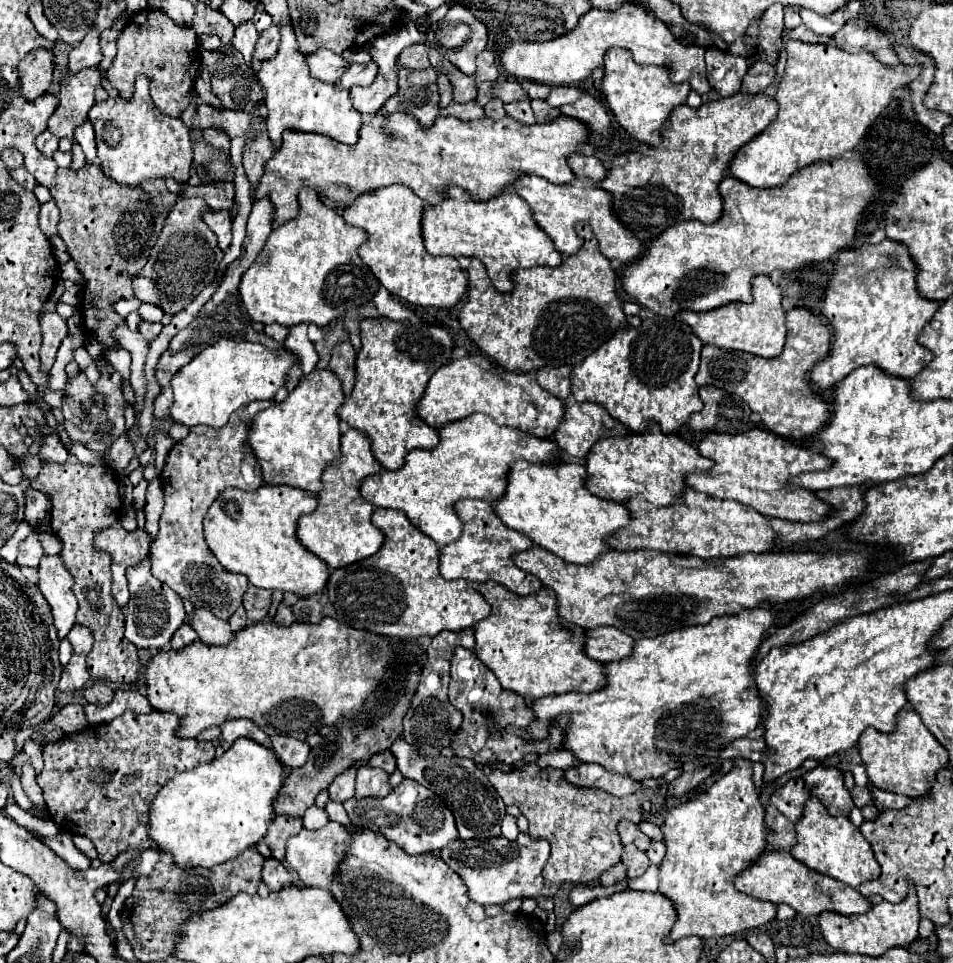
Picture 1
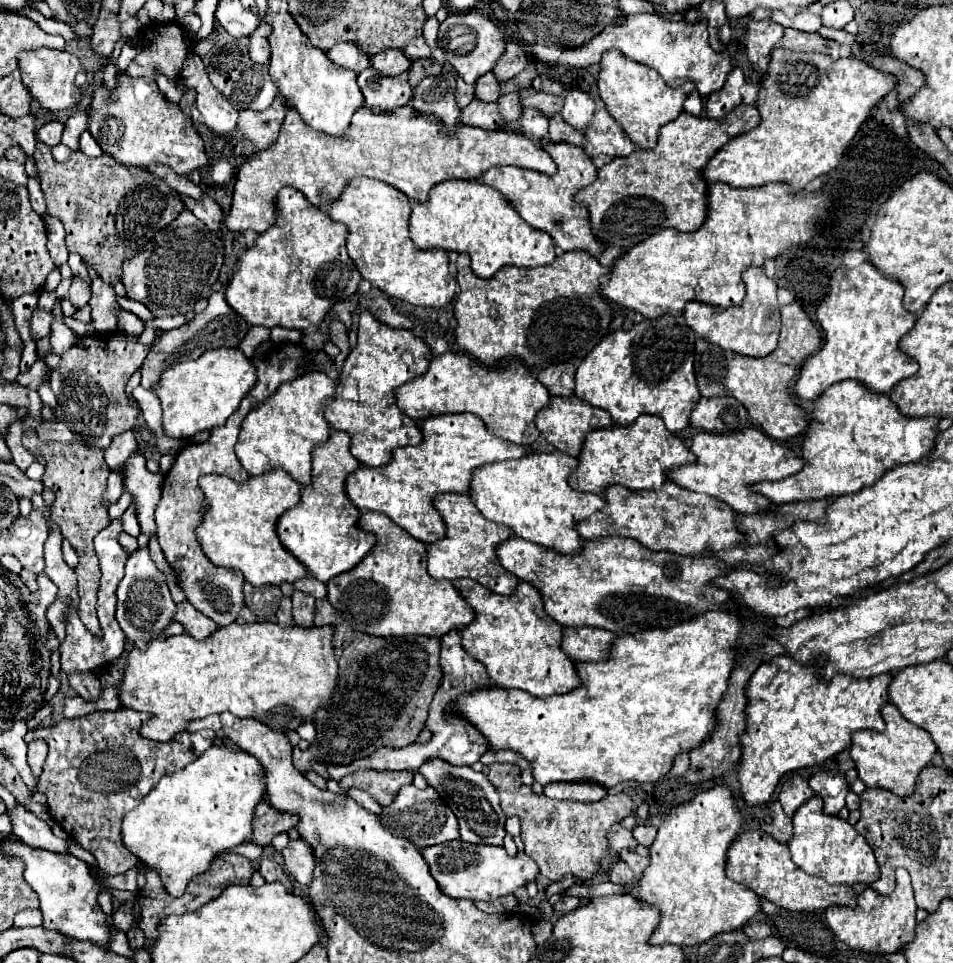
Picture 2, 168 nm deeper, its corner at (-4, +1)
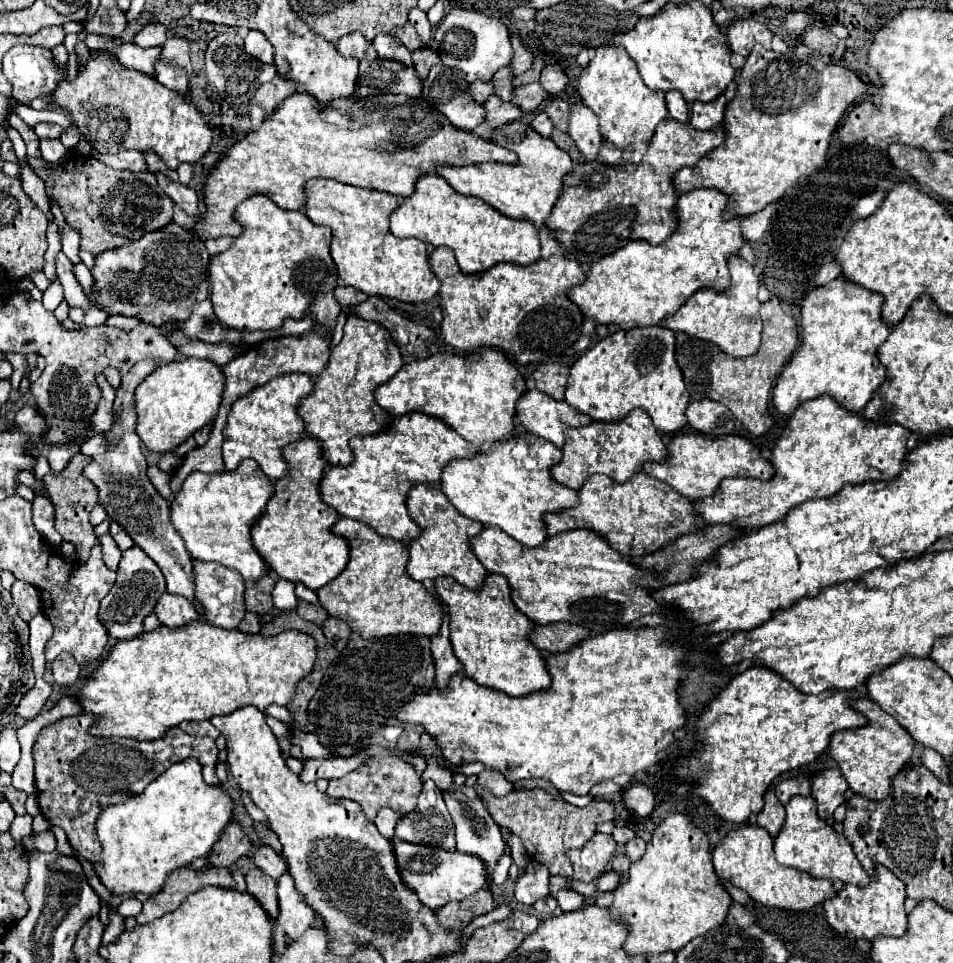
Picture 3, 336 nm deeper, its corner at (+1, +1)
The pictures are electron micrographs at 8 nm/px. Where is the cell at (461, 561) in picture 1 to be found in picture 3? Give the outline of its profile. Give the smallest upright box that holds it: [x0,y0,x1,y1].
[407,484,487,588]

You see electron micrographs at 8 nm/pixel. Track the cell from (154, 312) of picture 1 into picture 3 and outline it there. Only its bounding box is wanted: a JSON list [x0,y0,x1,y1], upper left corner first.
[73,264,94,294]

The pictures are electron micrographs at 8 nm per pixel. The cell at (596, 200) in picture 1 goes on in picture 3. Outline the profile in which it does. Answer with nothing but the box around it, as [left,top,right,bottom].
[435,120,573,234]

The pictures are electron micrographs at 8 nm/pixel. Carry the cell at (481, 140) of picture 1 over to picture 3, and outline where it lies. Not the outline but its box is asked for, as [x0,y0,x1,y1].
[191,92,515,240]

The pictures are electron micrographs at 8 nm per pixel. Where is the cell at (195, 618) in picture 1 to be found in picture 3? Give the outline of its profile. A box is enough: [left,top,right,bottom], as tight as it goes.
[155,592,199,628]

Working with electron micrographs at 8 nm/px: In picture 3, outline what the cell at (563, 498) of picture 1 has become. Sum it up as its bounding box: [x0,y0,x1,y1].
[441,432,579,546]

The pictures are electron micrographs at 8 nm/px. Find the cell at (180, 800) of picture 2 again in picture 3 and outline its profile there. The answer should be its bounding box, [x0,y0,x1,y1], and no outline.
[93,758,231,896]

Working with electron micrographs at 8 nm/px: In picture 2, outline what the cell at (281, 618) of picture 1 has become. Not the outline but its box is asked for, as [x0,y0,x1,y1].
[292,592,314,626]

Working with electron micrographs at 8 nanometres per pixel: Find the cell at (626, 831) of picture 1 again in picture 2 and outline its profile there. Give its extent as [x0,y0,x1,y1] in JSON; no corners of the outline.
[608,824,638,854]

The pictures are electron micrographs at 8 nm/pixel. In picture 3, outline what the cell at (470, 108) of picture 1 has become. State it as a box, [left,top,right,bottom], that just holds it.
[485,96,521,126]

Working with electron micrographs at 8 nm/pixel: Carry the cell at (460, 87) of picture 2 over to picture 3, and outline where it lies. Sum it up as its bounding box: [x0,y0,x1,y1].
[469,82,493,104]

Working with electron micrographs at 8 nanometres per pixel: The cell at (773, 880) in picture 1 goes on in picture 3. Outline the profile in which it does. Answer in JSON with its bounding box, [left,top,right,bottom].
[713,826,835,910]

